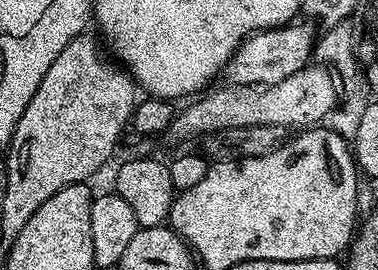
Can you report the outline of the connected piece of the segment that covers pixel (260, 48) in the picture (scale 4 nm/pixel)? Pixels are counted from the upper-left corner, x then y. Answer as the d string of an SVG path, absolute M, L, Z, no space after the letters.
M288 24L276 26L274 30L261 30L258 34L245 39L239 45L239 51L227 61L226 81L232 86L272 86L308 65L315 52L317 34L307 26L295 25Z

